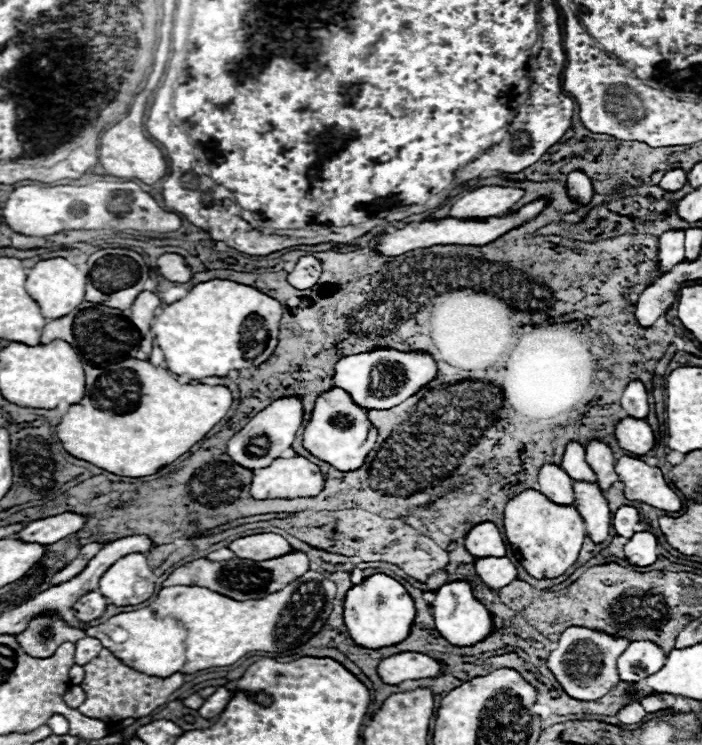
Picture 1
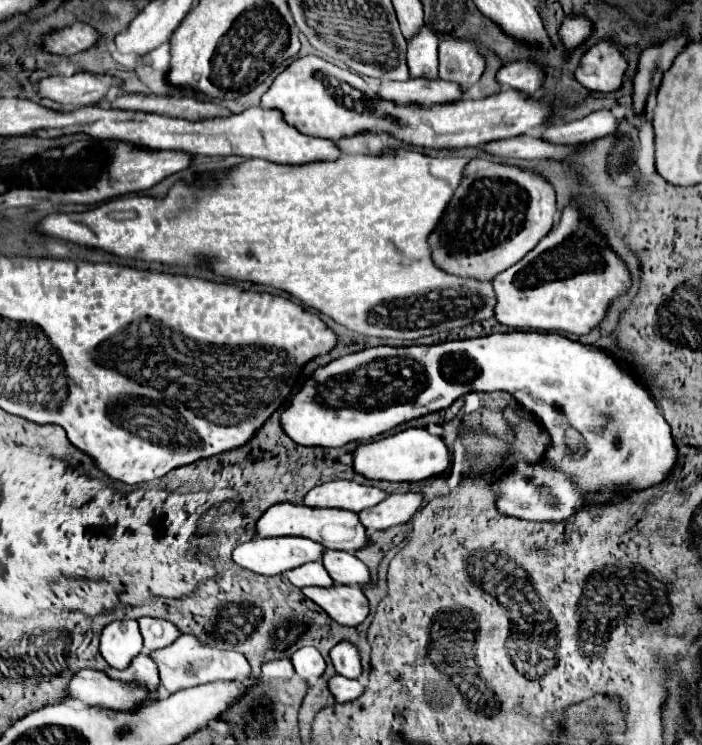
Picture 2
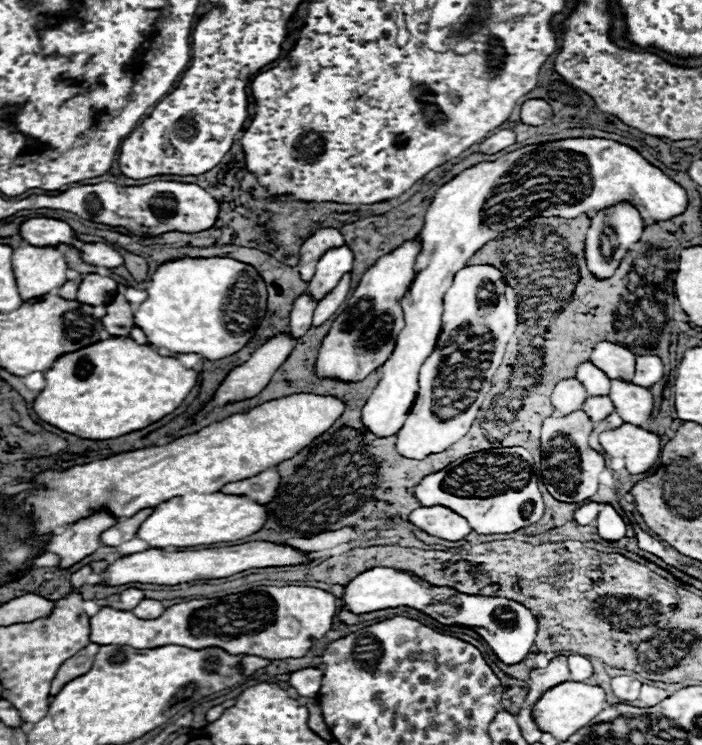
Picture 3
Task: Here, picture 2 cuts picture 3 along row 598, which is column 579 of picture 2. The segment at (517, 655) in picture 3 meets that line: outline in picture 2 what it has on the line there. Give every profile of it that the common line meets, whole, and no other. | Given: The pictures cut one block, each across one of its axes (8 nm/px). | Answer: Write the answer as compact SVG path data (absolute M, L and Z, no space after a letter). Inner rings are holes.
M508 332L432 346L376 346L348 354L318 368L314 376L306 380L302 390L292 398L290 408L282 414L282 428L296 444L338 448L348 442L370 440L398 424L444 410L468 392L494 390L504 390L514 396L518 404L544 422L550 434L550 444L536 464L512 464L512 468L496 480L496 510L502 516L516 516L530 522L564 522L576 514L584 502L616 504L630 492L664 482L674 468L678 450L670 436L670 426L648 390L640 388L606 352L572 342L560 334Z

